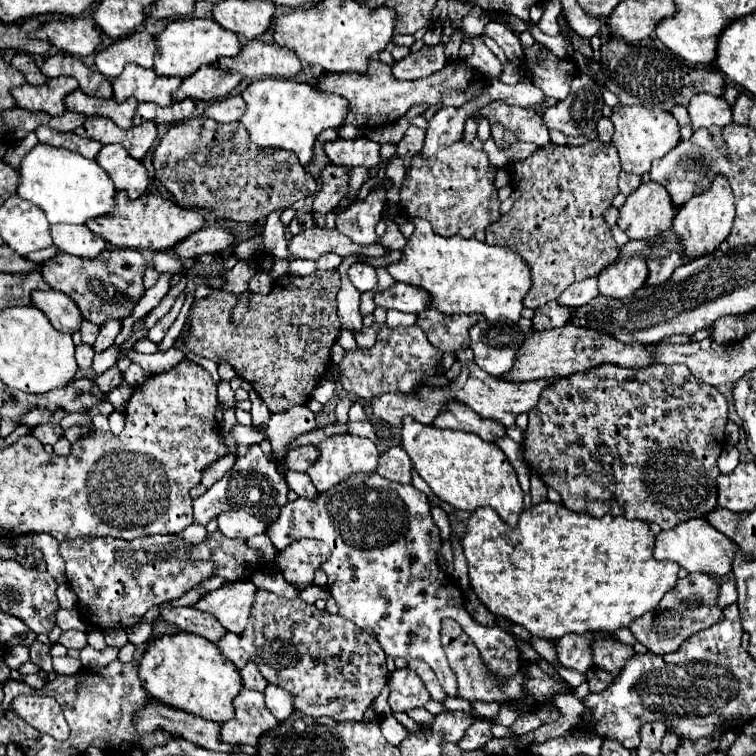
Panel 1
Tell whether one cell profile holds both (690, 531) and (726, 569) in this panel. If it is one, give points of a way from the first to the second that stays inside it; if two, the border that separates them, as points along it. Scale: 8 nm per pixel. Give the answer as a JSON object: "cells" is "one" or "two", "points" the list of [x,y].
{"cells":"one","points":[[696,546]]}

